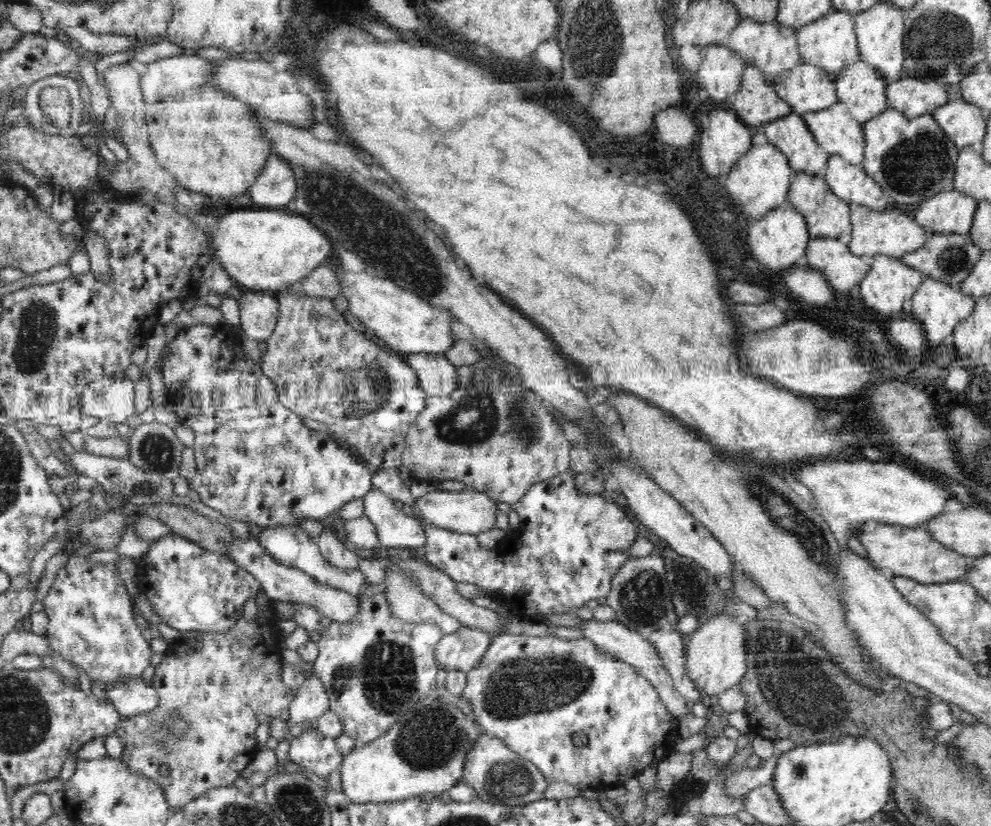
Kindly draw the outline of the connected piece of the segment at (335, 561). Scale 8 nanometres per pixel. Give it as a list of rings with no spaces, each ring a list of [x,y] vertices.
[[[326,528],[315,538],[322,556],[335,567],[353,569],[358,567],[358,554],[350,542],[342,540],[336,530]]]

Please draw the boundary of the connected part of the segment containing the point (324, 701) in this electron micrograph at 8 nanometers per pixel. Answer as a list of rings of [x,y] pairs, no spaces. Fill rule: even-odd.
[[[313,671],[295,691],[288,723],[302,726],[309,721],[314,723],[328,710],[331,710],[328,691],[324,689],[324,681],[320,681],[320,677]]]

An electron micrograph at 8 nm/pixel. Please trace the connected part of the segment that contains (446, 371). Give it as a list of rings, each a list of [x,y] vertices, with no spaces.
[[[416,353],[403,355],[408,365],[414,367],[422,389],[429,396],[450,396],[458,388],[456,365],[446,353]]]

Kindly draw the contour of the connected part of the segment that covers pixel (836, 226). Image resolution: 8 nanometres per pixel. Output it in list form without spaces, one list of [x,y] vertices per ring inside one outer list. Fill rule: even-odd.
[[[795,172],[792,184],[787,194],[787,202],[798,207],[806,217],[809,237],[838,237],[848,239],[852,230],[851,207],[848,201],[836,196],[830,189],[824,175],[811,174],[810,172]]]

